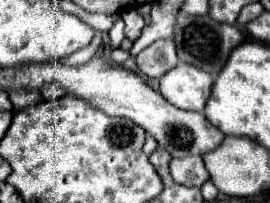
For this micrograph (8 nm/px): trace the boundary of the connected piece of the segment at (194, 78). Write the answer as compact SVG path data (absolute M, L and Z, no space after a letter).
M178 63L160 77L160 93L174 107L202 111L210 97L212 83L214 79L210 73L188 63Z

